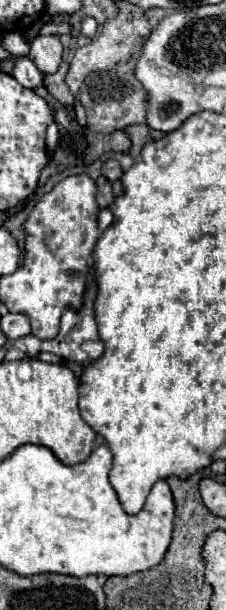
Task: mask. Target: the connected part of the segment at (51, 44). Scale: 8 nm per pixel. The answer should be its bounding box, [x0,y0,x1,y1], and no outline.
[28,35,64,75]

